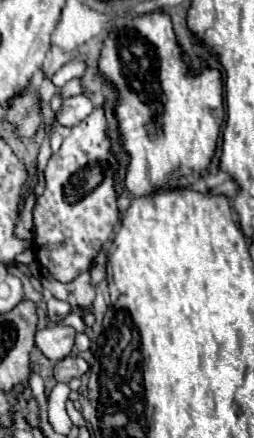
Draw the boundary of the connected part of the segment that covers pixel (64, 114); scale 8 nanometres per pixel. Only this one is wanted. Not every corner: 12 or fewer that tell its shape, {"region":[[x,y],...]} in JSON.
{"region":[[86,94],[64,98],[56,120],[72,128],[92,110]]}

